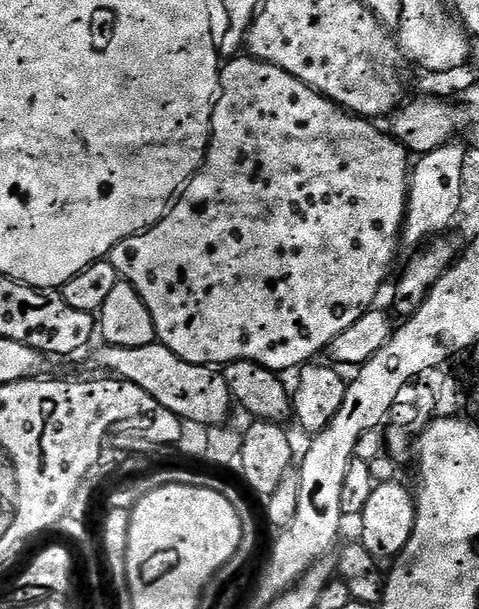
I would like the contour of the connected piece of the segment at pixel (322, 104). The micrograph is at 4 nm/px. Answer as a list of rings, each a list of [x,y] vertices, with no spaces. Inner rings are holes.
[[[255,58],[231,59],[225,63],[220,70],[220,91],[216,98],[216,103],[212,105],[212,137],[208,143],[208,153],[204,155],[202,166],[192,175],[191,180],[184,185],[182,191],[177,195],[173,205],[168,209],[167,214],[160,219],[152,228],[146,232],[141,232],[139,236],[131,236],[122,242],[118,242],[118,246],[114,246],[110,253],[110,259],[114,270],[118,270],[118,274],[122,280],[125,280],[130,286],[134,286],[134,290],[138,290],[138,298],[142,298],[142,302],[146,302],[146,310],[150,310],[150,318],[154,318],[154,330],[159,343],[164,344],[170,350],[174,350],[174,354],[178,354],[180,360],[185,360],[191,364],[206,364],[209,366],[227,366],[238,362],[239,360],[249,360],[250,362],[258,362],[262,366],[266,366],[272,372],[277,374],[285,374],[293,368],[299,369],[301,366],[315,361],[319,352],[323,353],[327,349],[328,343],[334,338],[338,338],[338,334],[342,334],[342,330],[346,330],[349,326],[354,326],[354,322],[358,322],[358,318],[362,318],[362,314],[369,311],[377,303],[376,295],[380,292],[380,287],[384,284],[384,279],[388,276],[388,271],[392,268],[392,263],[396,260],[396,247],[399,249],[402,244],[402,229],[404,227],[404,215],[408,209],[408,178],[410,175],[410,153],[395,136],[384,132],[380,128],[375,128],[373,121],[368,118],[361,118],[335,104],[332,100],[327,100],[321,92],[315,92],[310,86],[306,86],[298,78],[294,78],[290,74],[286,74],[286,70],[282,70],[273,64],[262,63],[261,60]]]

